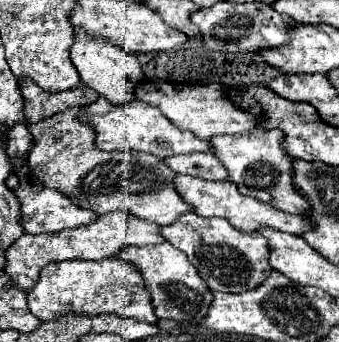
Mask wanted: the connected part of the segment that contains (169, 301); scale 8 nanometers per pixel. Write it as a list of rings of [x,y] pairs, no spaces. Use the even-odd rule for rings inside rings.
[[[168,241],[160,245],[144,245],[144,247],[122,247],[118,259],[130,261],[136,265],[140,275],[146,279],[146,287],[152,297],[152,307],[156,317],[172,319],[178,323],[196,323],[208,311],[212,301],[212,293],[194,269],[194,265],[186,259],[184,253],[174,249]]]

